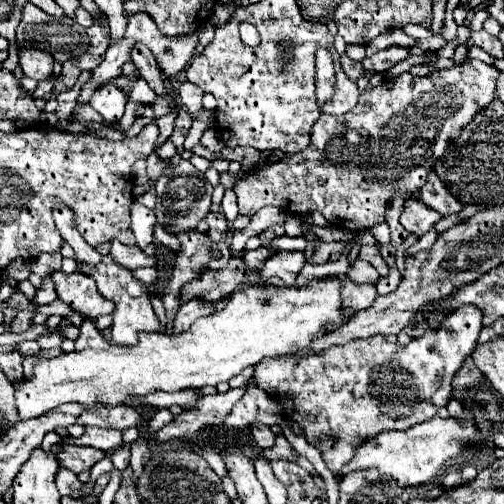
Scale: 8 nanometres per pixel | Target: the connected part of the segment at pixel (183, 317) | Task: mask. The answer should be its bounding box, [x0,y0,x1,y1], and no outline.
[174,298,216,332]

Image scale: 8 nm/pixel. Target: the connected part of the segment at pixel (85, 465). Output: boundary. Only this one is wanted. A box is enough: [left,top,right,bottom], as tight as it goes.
[58,446,106,474]

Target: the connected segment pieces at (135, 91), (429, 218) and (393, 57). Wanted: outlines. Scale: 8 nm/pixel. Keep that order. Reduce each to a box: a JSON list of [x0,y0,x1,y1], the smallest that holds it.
[[130,78,156,102],[400,198,442,236],[362,46,408,72]]

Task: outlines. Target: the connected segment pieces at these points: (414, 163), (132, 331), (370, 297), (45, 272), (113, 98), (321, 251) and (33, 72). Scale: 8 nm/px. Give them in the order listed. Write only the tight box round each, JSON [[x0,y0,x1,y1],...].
[[234,60,500,232],[78,256,160,346],[342,282,376,310],[30,252,62,276],[90,86,128,122],[307,242,344,265],[20,50,54,82]]

